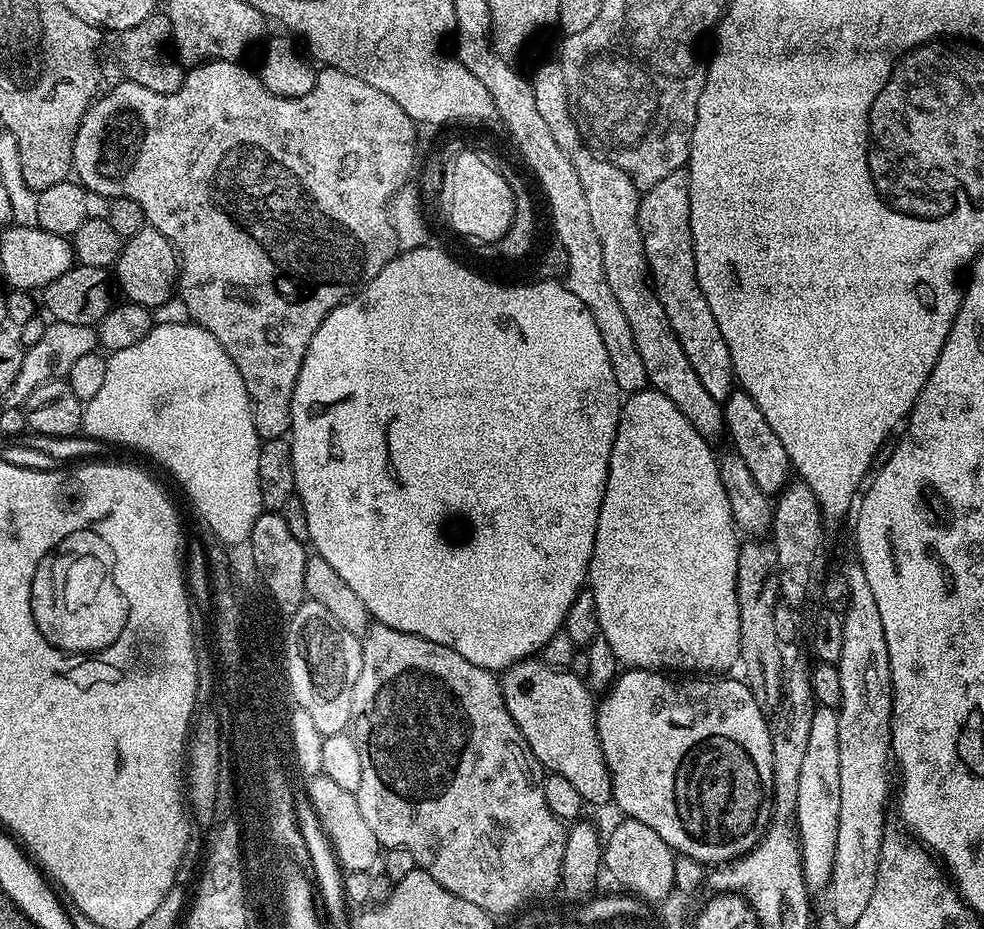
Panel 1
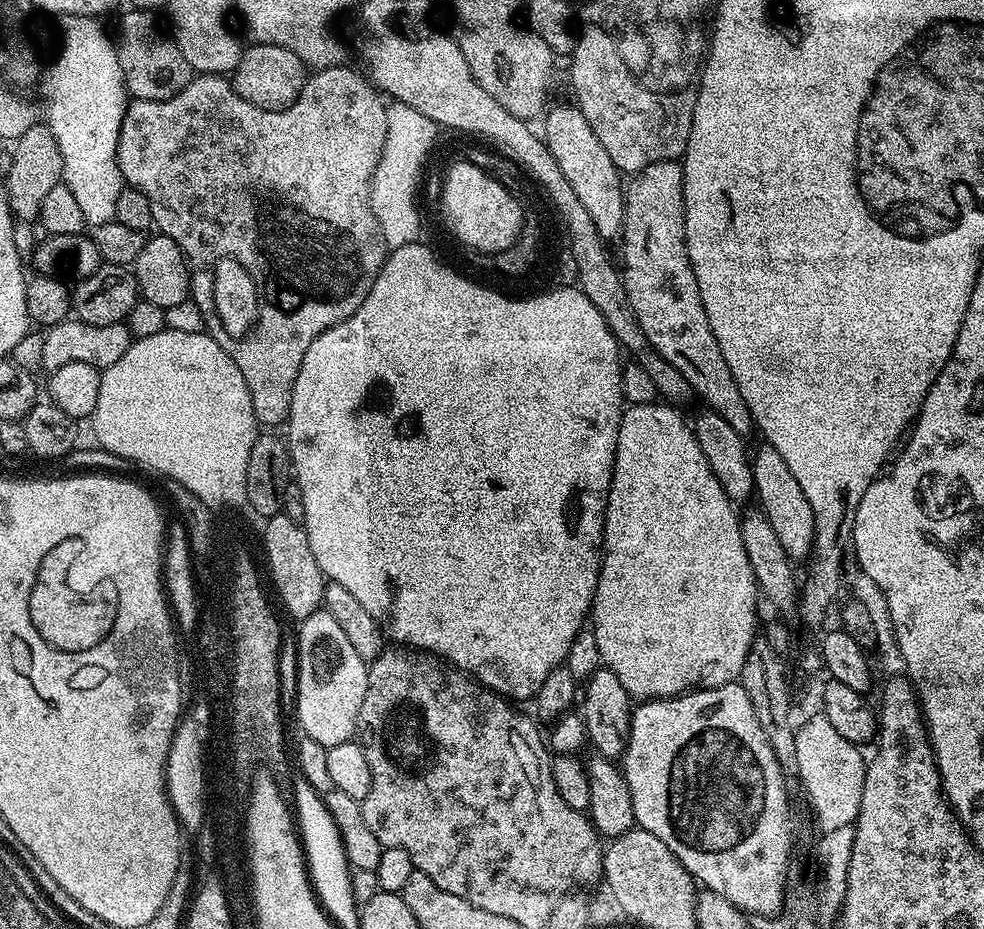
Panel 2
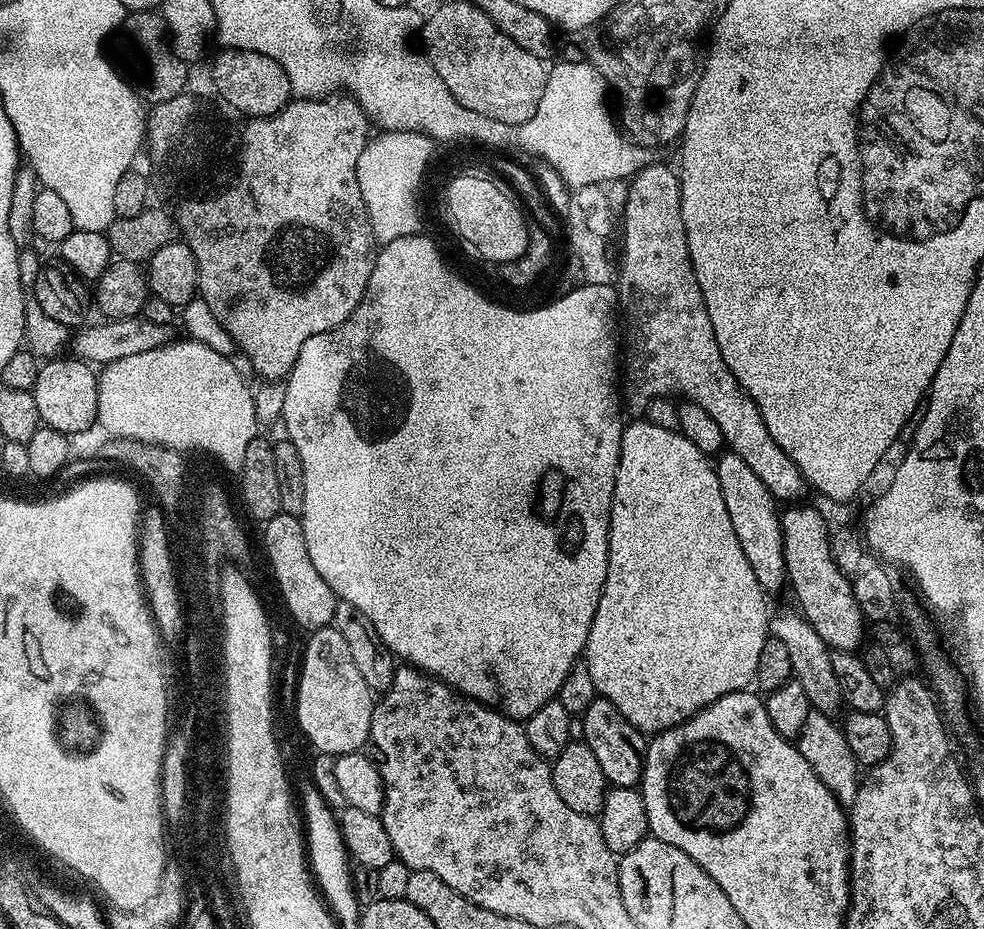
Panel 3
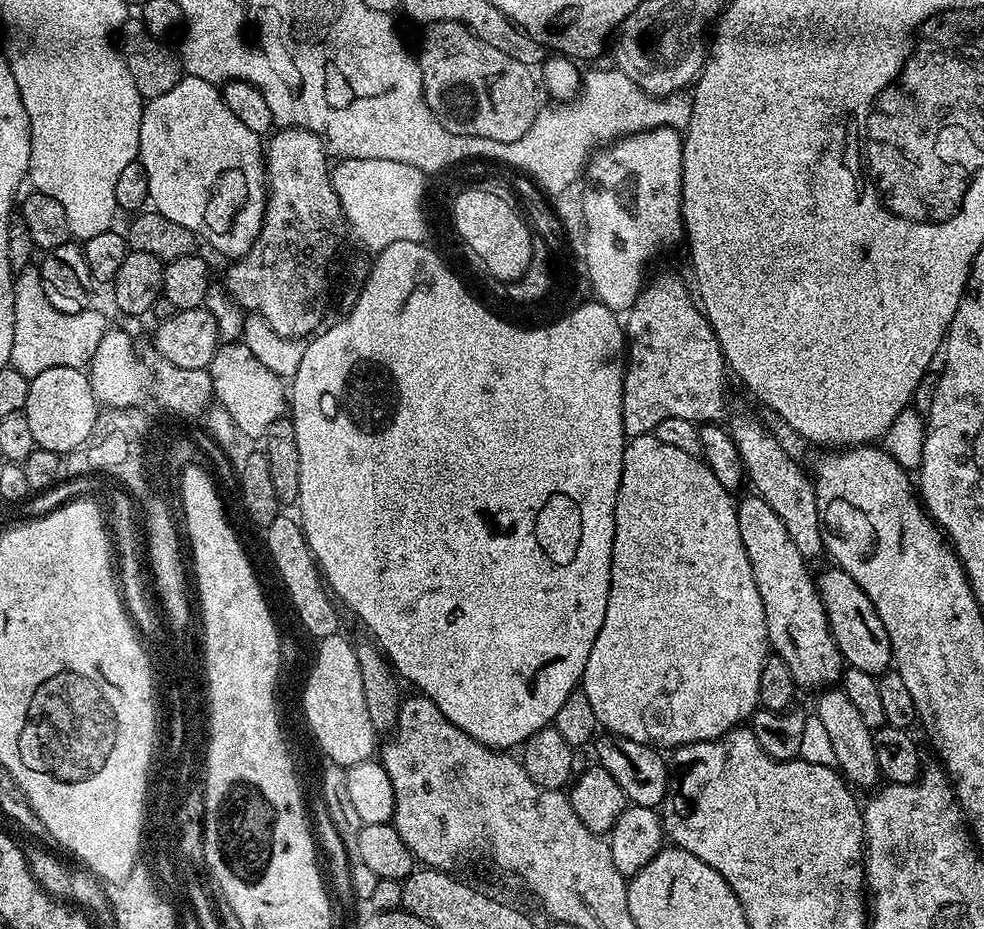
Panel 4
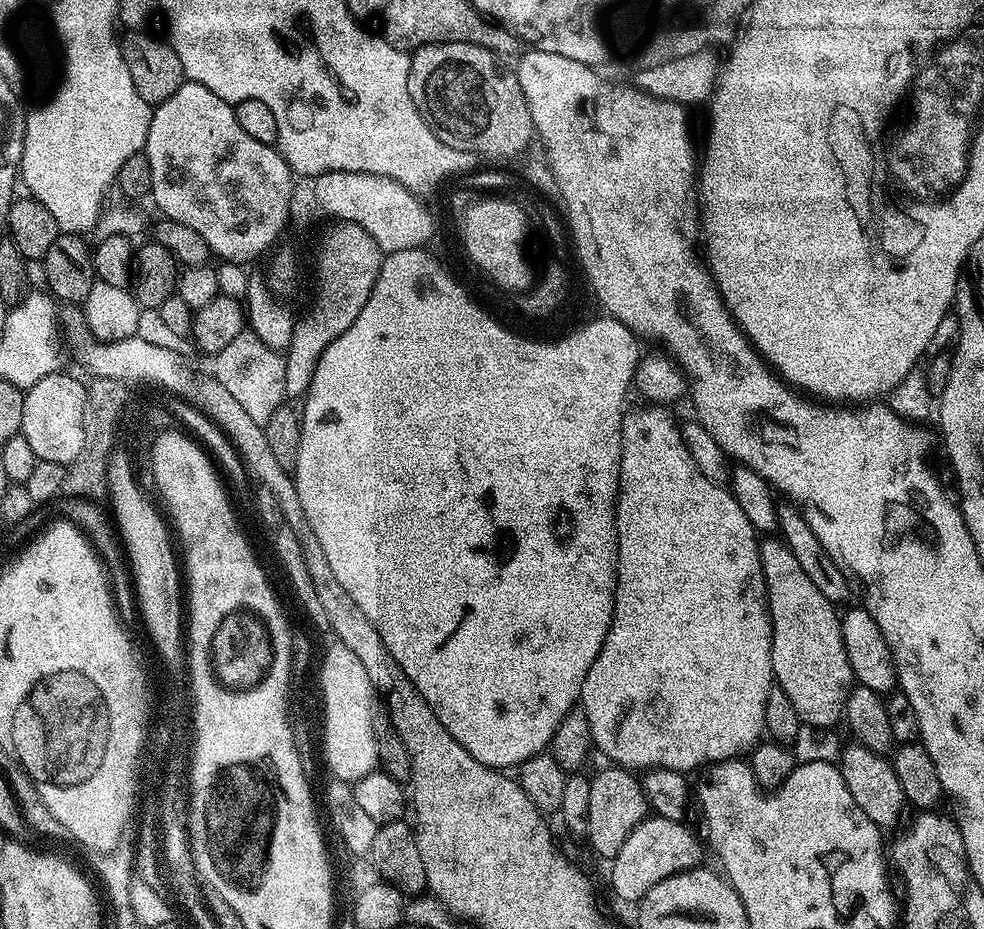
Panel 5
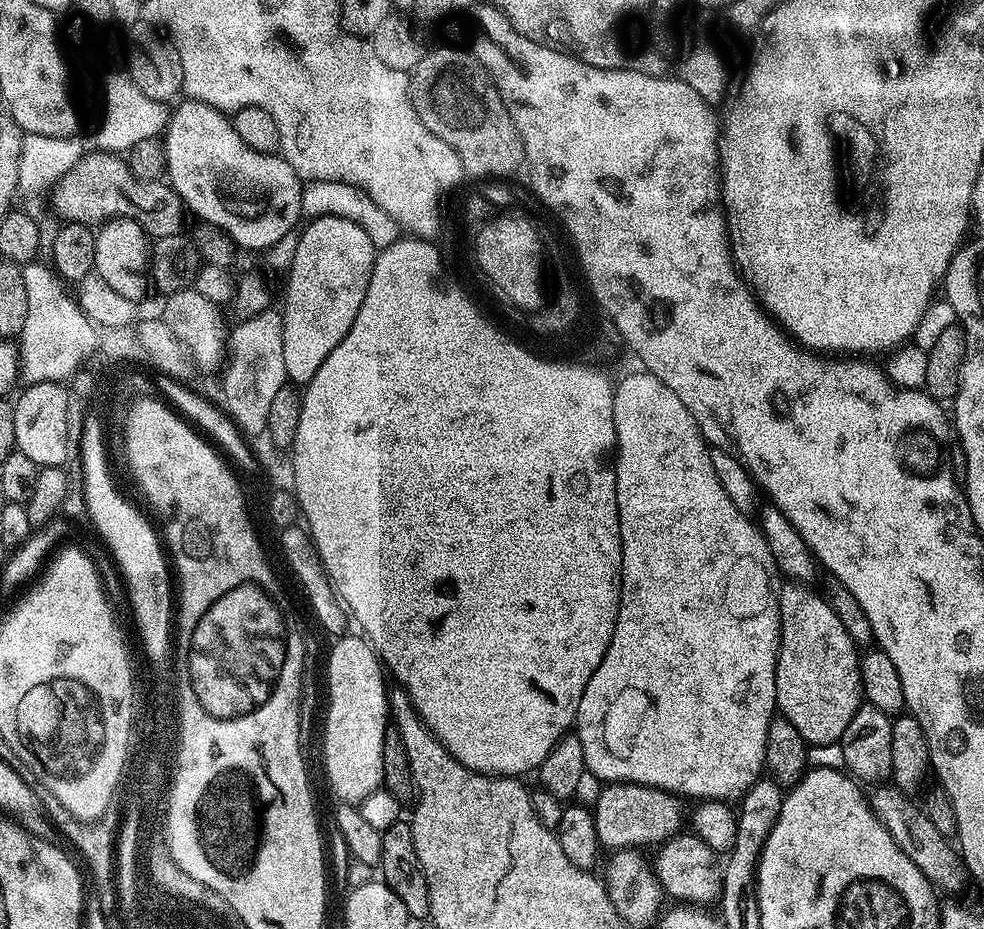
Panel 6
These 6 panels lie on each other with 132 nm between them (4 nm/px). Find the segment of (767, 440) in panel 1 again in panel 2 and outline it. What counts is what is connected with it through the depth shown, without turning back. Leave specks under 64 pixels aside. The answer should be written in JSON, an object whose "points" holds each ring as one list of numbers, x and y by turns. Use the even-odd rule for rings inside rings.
{"points":[[761,443,761,448,751,453,752,473,754,474,754,496,760,504,759,511,774,526,774,534,778,534,778,542,782,542,782,550,786,550,788,559,793,562,807,561,814,542,814,510,810,510,810,502,806,502,806,494,802,494,802,486,794,479,790,466,786,466,782,454,774,450,774,446]]}

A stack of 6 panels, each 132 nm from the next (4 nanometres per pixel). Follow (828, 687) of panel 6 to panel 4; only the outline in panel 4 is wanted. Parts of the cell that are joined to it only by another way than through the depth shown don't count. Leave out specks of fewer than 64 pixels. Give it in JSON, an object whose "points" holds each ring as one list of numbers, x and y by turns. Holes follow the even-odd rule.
{"points":[[741,495,736,505,738,534,742,534,746,558,750,558,750,570,754,570,754,586,758,586,758,598,762,598,768,647,786,662,797,689,827,689,841,679,846,665,830,634,814,572,808,569,809,561,798,554,798,546,794,546,786,526,782,526,782,518,766,506,762,497,747,495]]}

